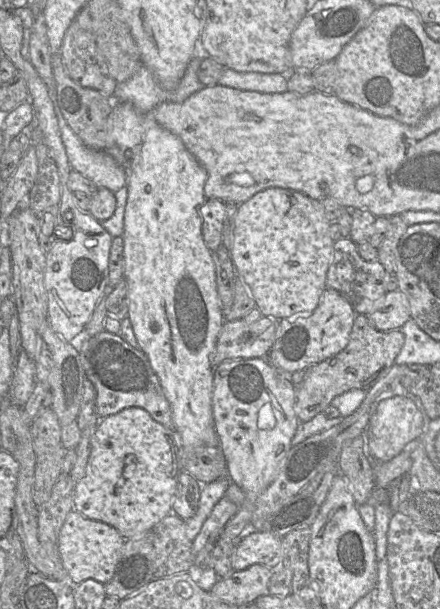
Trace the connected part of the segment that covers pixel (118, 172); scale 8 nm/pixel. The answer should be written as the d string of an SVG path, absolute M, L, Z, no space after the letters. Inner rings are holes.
M57 102L53 106L72 169L91 180L98 188L106 188L113 193L127 186L129 169L120 166L109 154L86 147L69 127Z

